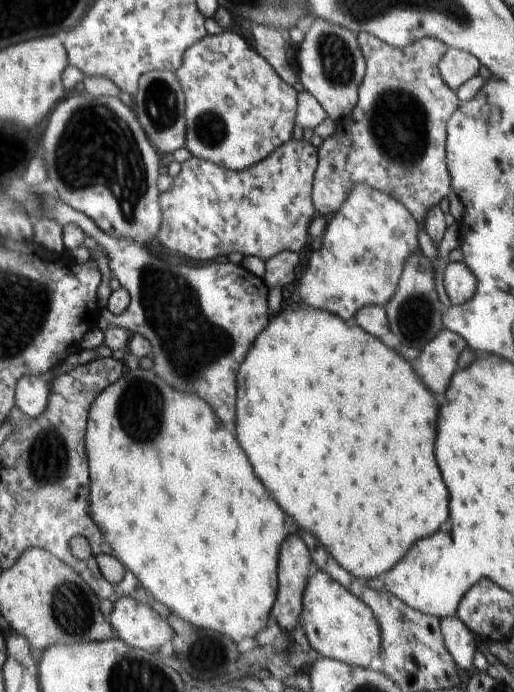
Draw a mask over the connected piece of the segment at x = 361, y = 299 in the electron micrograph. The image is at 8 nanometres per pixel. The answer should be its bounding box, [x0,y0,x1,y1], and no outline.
[298,183,419,320]

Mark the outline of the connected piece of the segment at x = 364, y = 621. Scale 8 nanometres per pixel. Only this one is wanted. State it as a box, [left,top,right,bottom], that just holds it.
[300,571,380,668]

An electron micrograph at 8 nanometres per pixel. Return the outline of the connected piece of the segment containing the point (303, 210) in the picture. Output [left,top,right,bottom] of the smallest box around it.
[156,138,319,262]

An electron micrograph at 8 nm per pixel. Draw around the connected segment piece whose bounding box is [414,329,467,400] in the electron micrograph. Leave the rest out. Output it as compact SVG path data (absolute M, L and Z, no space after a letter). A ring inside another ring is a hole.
M447 329L442 330L424 349L420 350L416 372L422 376L426 386L434 390L436 398L442 400L450 378L458 368L461 349L467 347L466 340Z

